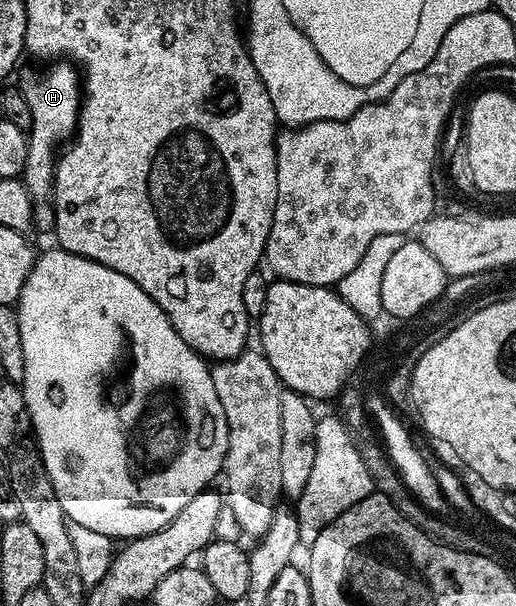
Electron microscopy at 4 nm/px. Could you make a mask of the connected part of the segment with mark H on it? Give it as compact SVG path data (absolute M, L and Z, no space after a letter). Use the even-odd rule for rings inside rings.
M54 62L47 68L50 68L47 72L24 73L22 84L20 83L20 91L24 98L28 98L28 106L32 110L32 126L28 133L28 158L24 162L20 179L34 200L34 228L49 233L54 227L54 206L51 200L54 195L56 157L77 129L84 88L80 83L79 69L73 63Z

